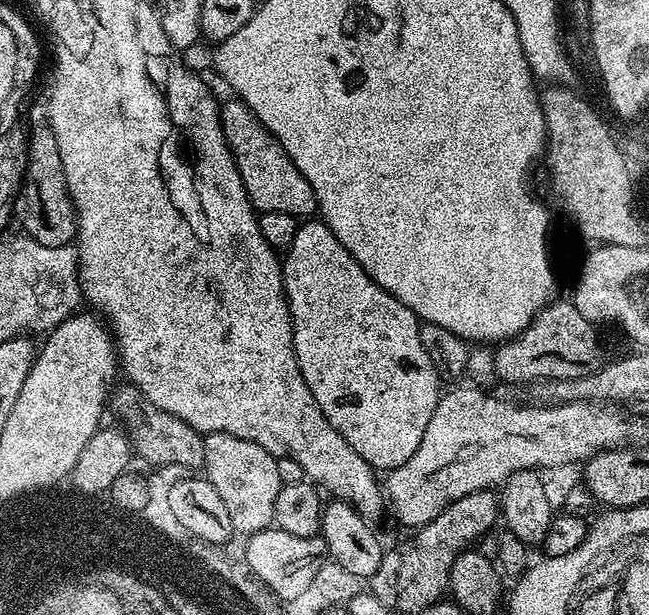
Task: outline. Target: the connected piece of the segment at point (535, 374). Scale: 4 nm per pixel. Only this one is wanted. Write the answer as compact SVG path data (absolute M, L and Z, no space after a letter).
M553 302L532 319L526 330L495 349L497 377L512 384L535 385L545 380L573 380L597 372L606 357L596 332L594 325L582 318L572 303Z

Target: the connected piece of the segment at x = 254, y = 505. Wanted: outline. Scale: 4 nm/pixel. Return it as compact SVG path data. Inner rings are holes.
M209 432L204 436L205 462L203 475L218 490L226 511L230 513L233 533L241 537L253 536L255 532L269 527L273 523L274 498L278 498L280 479L278 478L278 459L258 442L246 438L234 438L234 434Z

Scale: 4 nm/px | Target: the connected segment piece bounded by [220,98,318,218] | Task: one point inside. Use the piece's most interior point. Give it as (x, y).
(273, 184)

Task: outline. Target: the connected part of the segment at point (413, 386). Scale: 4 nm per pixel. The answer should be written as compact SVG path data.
M312 218L297 227L294 242L290 242L286 255L283 257L282 267L284 269L284 295L288 298L288 309L292 315L294 354L302 378L306 382L306 386L310 386L310 394L314 394L314 402L318 402L318 406L324 417L330 422L330 426L334 426L334 430L338 430L338 434L342 434L342 438L346 438L346 442L350 442L350 446L354 446L357 454L362 454L362 458L366 458L369 466L377 470L391 470L402 466L414 454L414 450L418 450L418 446L422 442L422 434L426 434L426 426L442 395L442 381L424 345L422 321L409 308L402 306L402 302L398 302L398 298L394 298L386 290L382 290L382 286L378 286L378 282L371 280L366 274L366 270L362 270L362 266L358 266L358 262L350 254L350 250L346 250L346 246L342 246L342 242L338 242L338 238L334 238L334 234L323 219Z

